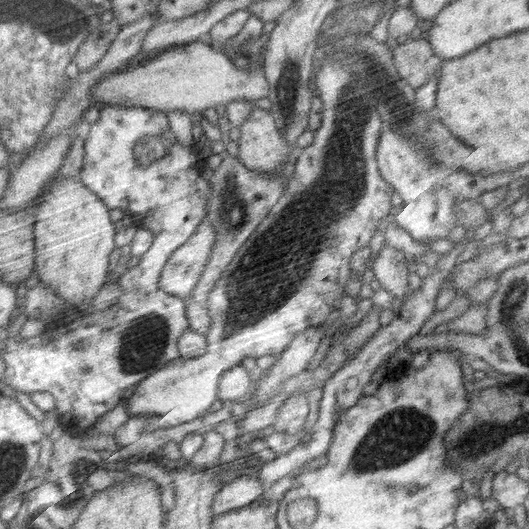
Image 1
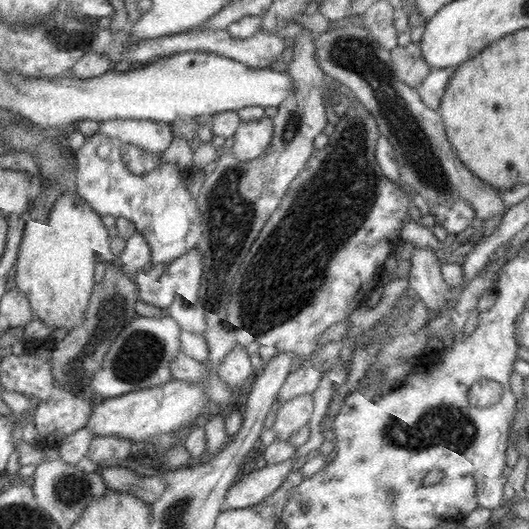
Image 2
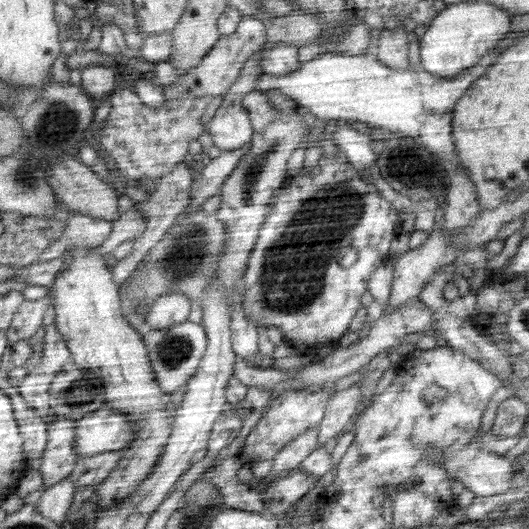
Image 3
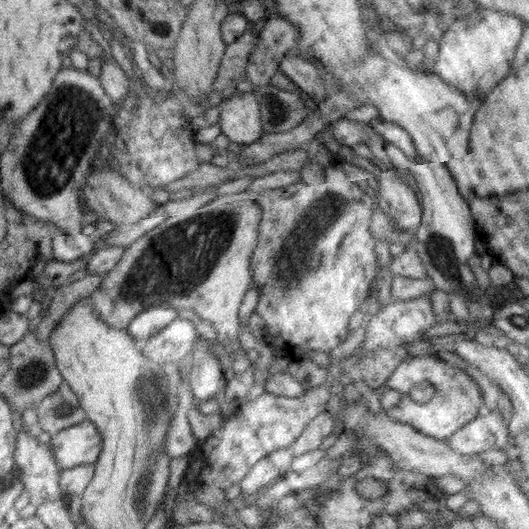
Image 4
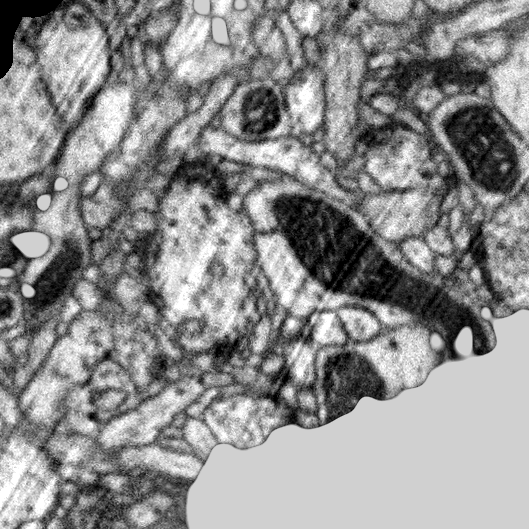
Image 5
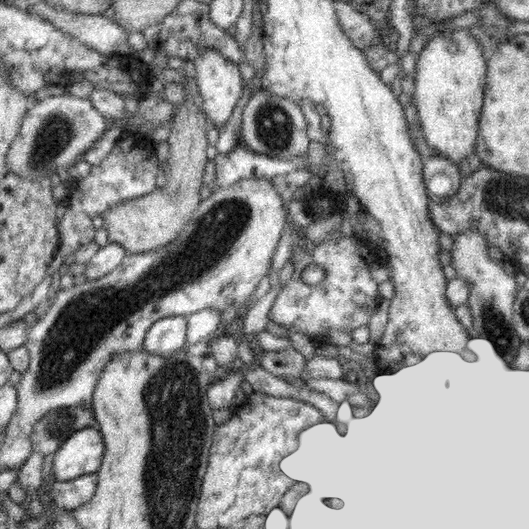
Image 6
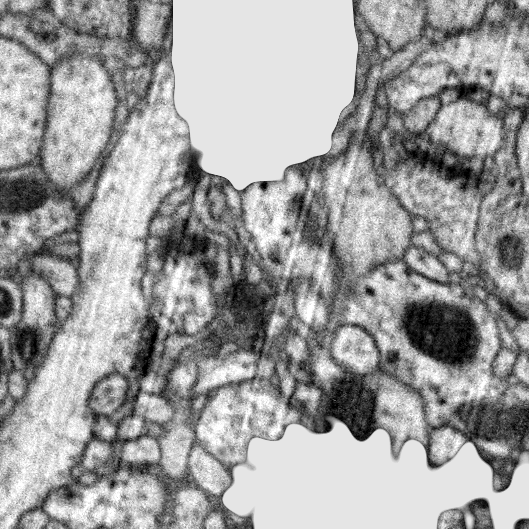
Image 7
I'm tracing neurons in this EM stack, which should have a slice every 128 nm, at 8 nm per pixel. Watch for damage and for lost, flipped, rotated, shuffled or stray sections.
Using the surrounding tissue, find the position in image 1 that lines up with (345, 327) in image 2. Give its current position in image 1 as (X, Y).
(327, 335)

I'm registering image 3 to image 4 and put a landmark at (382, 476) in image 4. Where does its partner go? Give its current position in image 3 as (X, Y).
(392, 476)

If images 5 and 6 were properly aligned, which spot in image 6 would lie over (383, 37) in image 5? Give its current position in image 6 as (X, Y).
(151, 30)

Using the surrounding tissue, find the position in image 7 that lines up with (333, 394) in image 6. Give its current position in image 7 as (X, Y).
(199, 392)

